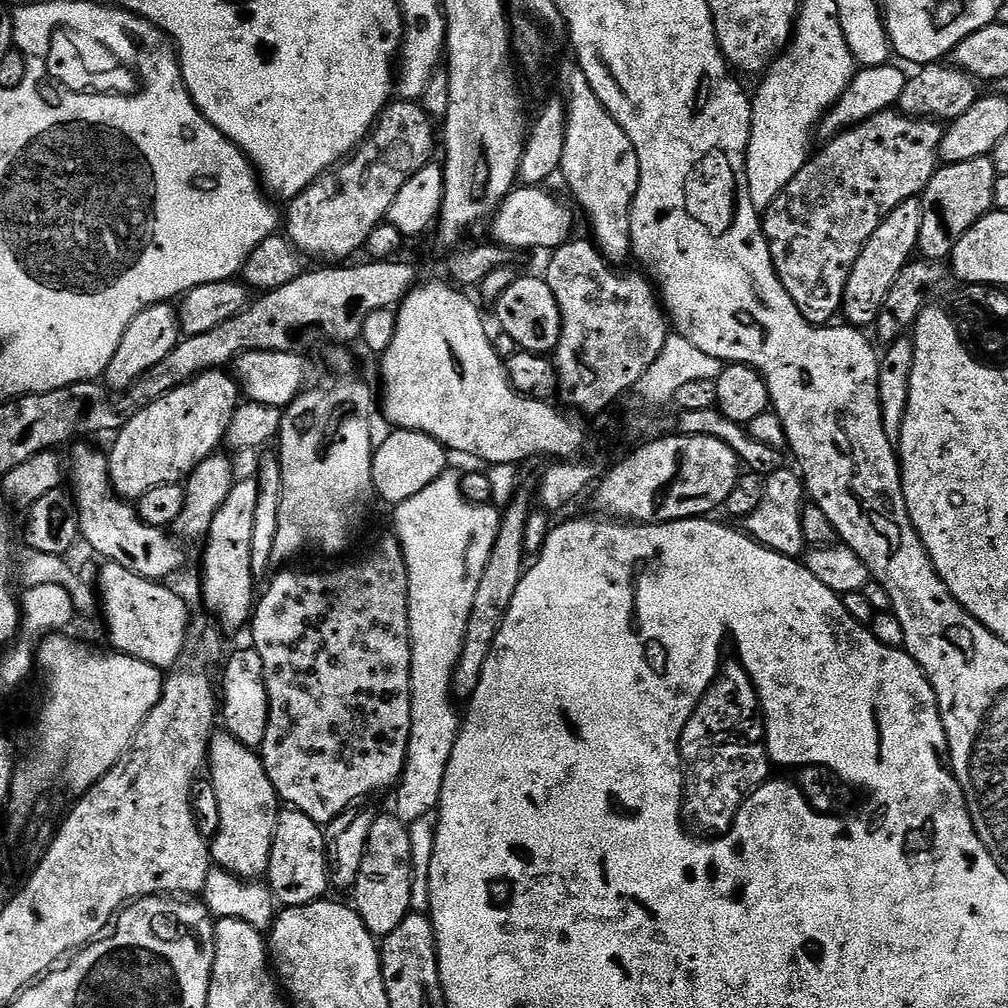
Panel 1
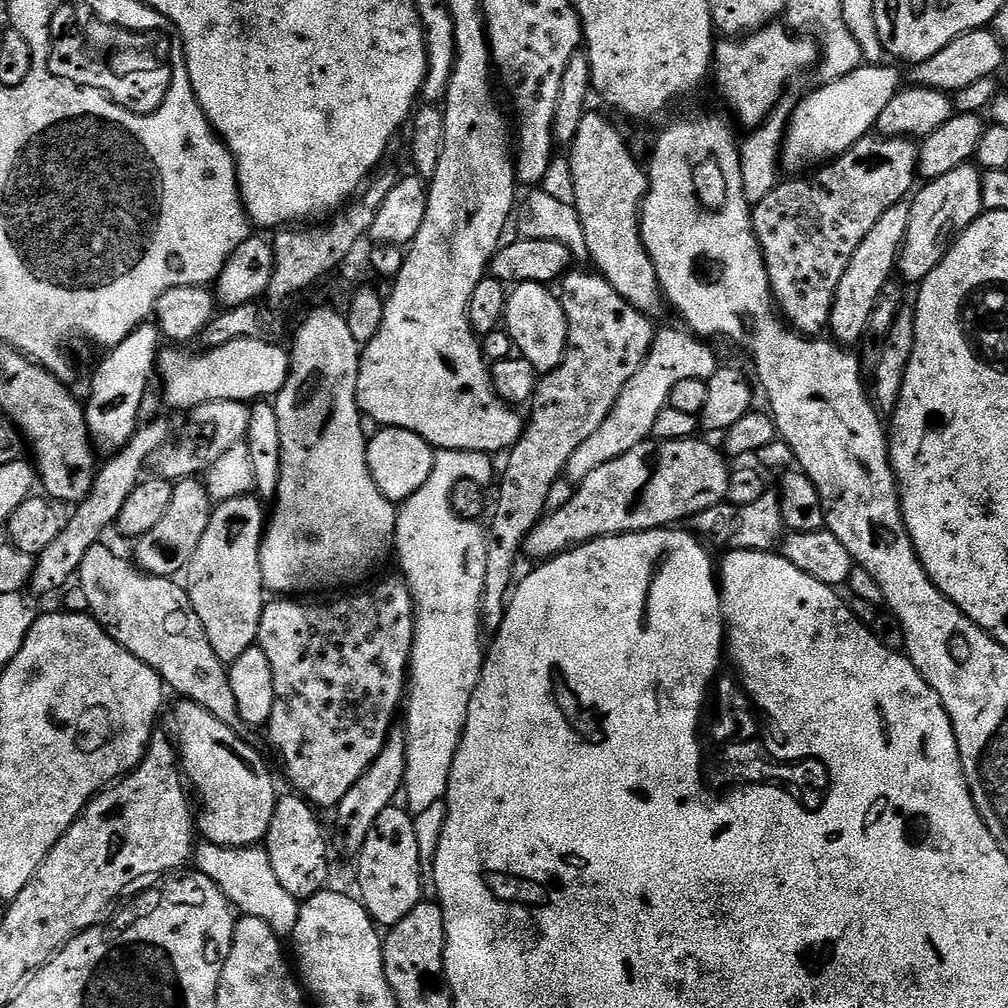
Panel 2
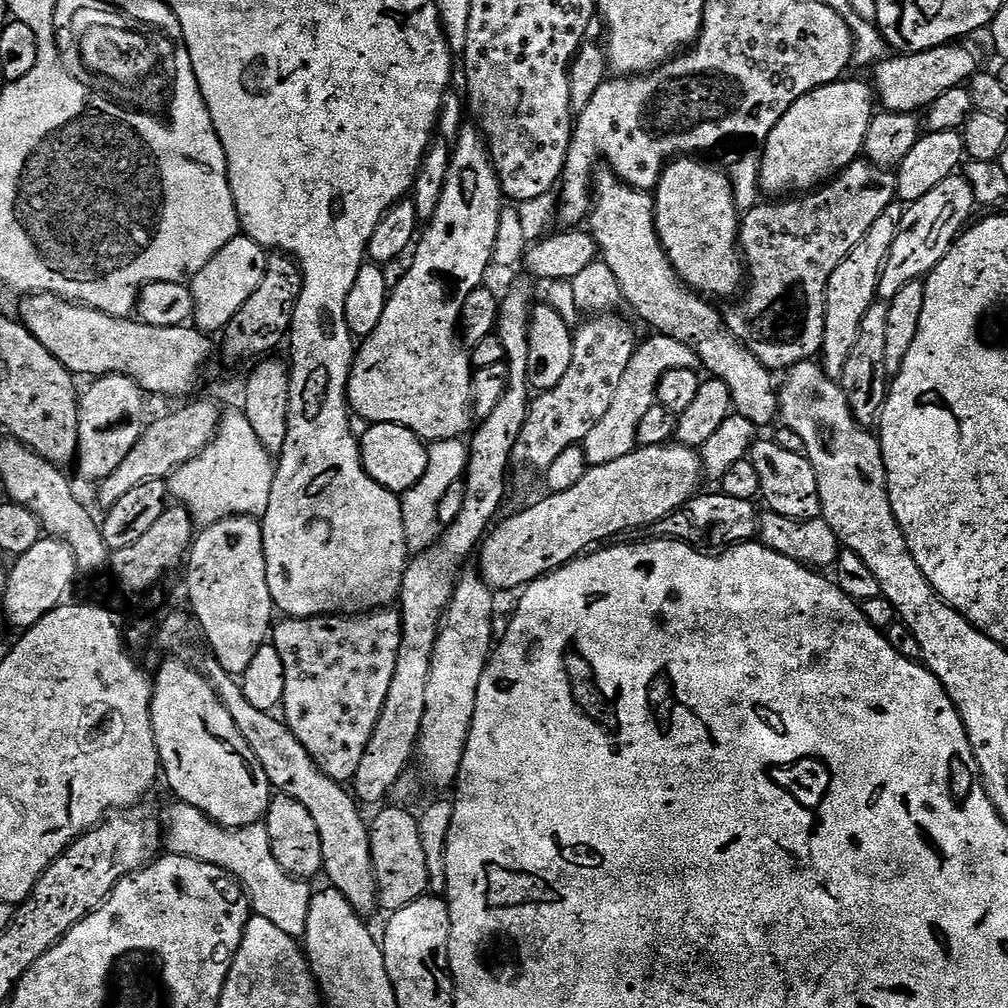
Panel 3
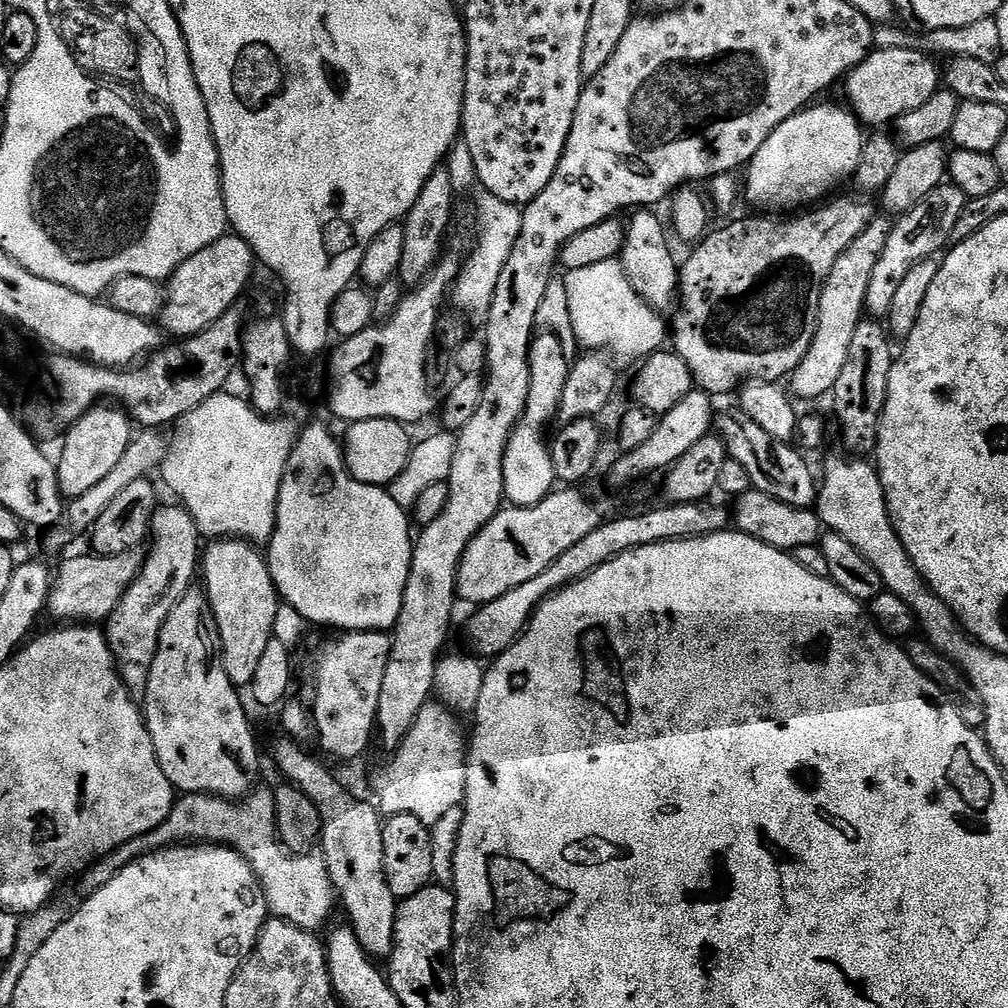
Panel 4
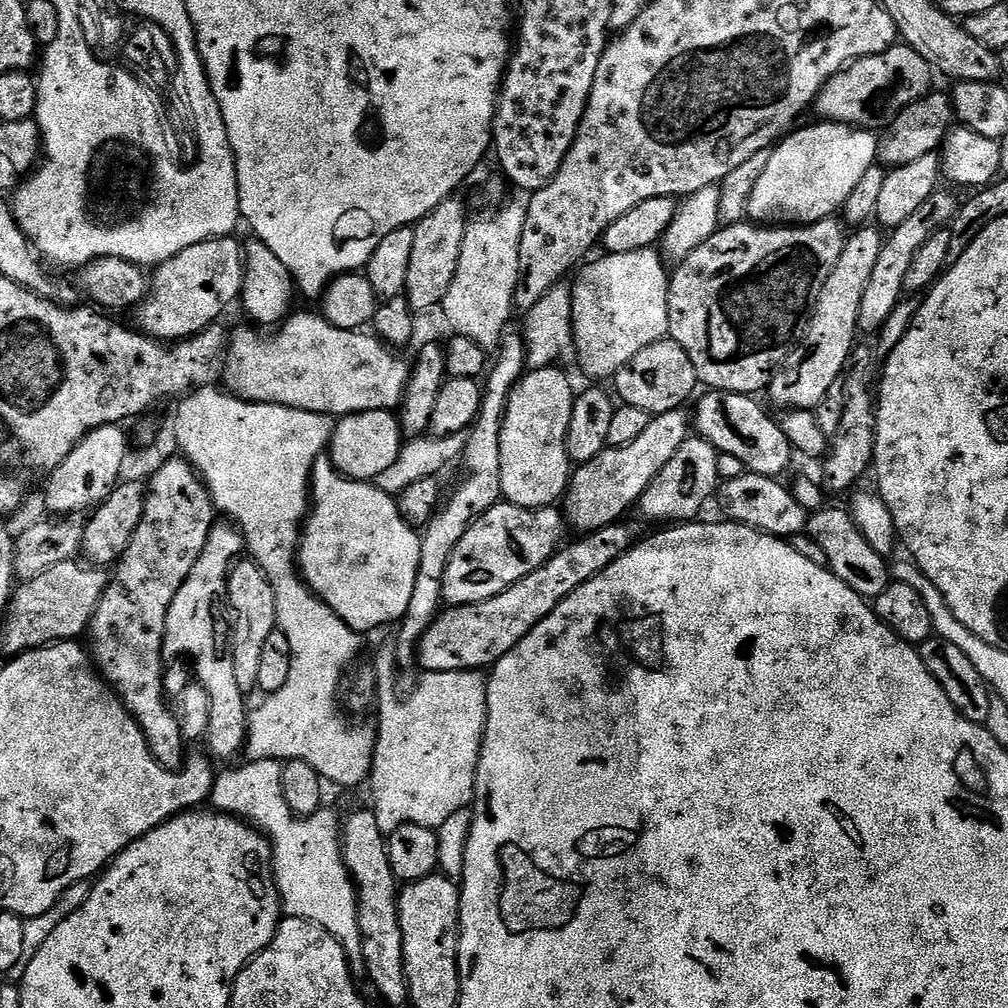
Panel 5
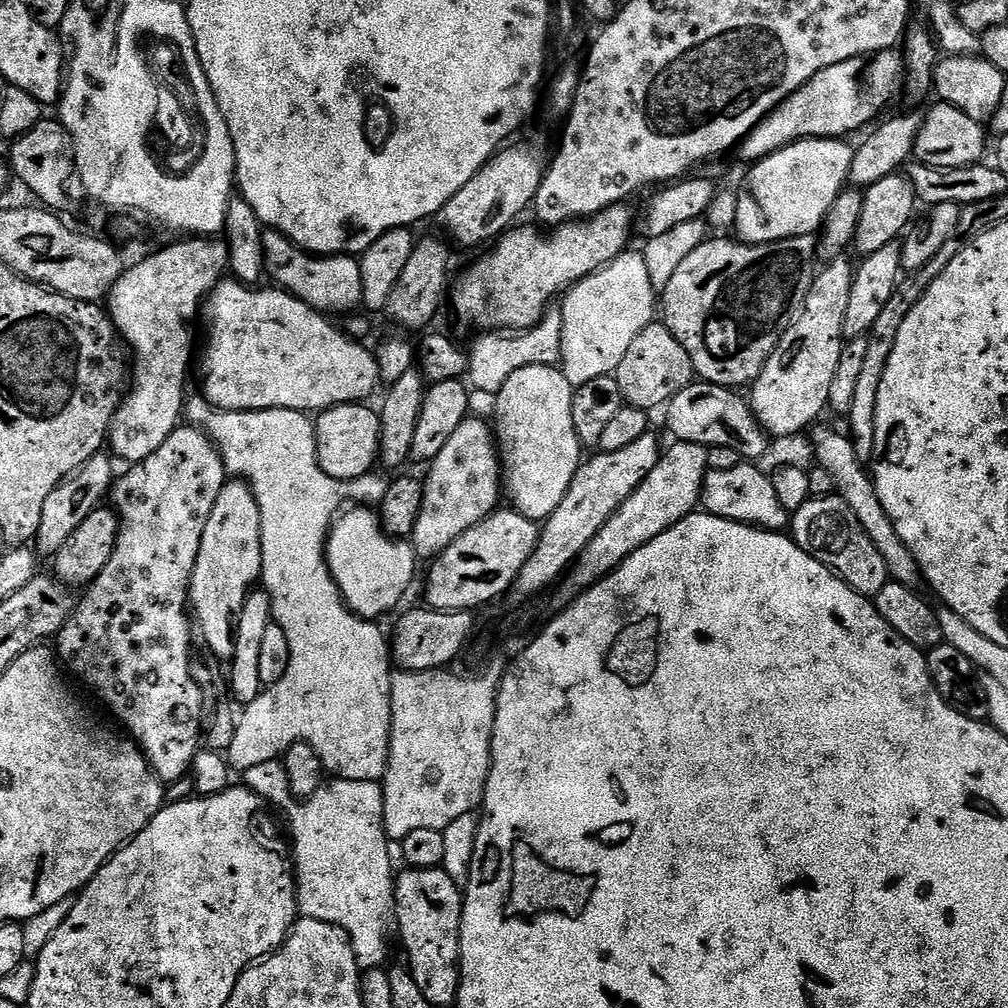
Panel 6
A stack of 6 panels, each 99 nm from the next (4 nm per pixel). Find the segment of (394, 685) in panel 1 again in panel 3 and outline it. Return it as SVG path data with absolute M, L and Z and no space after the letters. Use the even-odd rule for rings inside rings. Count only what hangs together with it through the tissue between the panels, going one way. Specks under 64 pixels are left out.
M395 607L377 608L359 616L311 616L305 620L284 618L273 627L270 642L282 658L286 669L286 694L282 705L282 719L288 728L306 746L306 754L330 778L351 782L356 777L358 762L366 754L370 734L378 726L378 714L390 694L394 666L398 666L398 646L402 646L402 622Z

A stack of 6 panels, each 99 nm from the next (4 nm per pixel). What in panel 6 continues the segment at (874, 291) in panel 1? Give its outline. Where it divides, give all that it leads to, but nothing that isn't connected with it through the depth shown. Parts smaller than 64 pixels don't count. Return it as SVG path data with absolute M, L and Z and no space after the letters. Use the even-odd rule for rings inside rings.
M841 258L825 263L817 271L814 286L810 286L810 294L806 294L806 306L794 322L792 329L782 338L780 345L770 354L766 366L762 366L762 374L750 386L750 403L752 412L761 428L769 437L807 433L821 418L828 408L830 398L830 382L834 382L834 373L838 371L838 362L842 358L844 339L844 323L846 322L846 306L850 303L850 290L854 275L853 265Z

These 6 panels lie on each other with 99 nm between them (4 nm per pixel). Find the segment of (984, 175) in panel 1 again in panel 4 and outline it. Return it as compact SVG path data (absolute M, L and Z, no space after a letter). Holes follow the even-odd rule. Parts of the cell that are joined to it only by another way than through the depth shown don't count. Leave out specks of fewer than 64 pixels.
M945 182L939 184L925 200L918 202L914 210L893 223L890 238L882 249L882 258L878 258L878 263L874 265L874 274L870 274L870 290L866 290L864 303L869 317L887 317L892 301L898 295L898 286L904 281L906 274L910 274L910 270L914 270L918 262L933 259L937 255L936 251L949 243L954 222L958 222L965 203L966 197L962 190L958 190L951 182Z

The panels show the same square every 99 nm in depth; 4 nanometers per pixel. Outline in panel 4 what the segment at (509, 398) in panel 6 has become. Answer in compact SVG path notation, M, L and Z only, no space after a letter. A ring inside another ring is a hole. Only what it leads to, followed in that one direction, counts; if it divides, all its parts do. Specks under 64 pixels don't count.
M544 330L532 337L530 398L526 402L524 417L516 423L516 429L512 431L504 459L504 494L511 507L533 508L557 487L558 479L552 461L552 450L549 441L544 441L544 431L552 419L557 419L562 390L566 390L569 367L570 353L555 333Z

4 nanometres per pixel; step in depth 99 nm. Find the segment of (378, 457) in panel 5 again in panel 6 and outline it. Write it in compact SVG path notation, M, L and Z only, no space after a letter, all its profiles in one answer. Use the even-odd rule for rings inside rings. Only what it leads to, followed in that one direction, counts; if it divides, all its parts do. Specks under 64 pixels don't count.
M367 403L327 408L314 420L316 459L326 475L335 480L361 480L377 467L380 454L380 413Z

